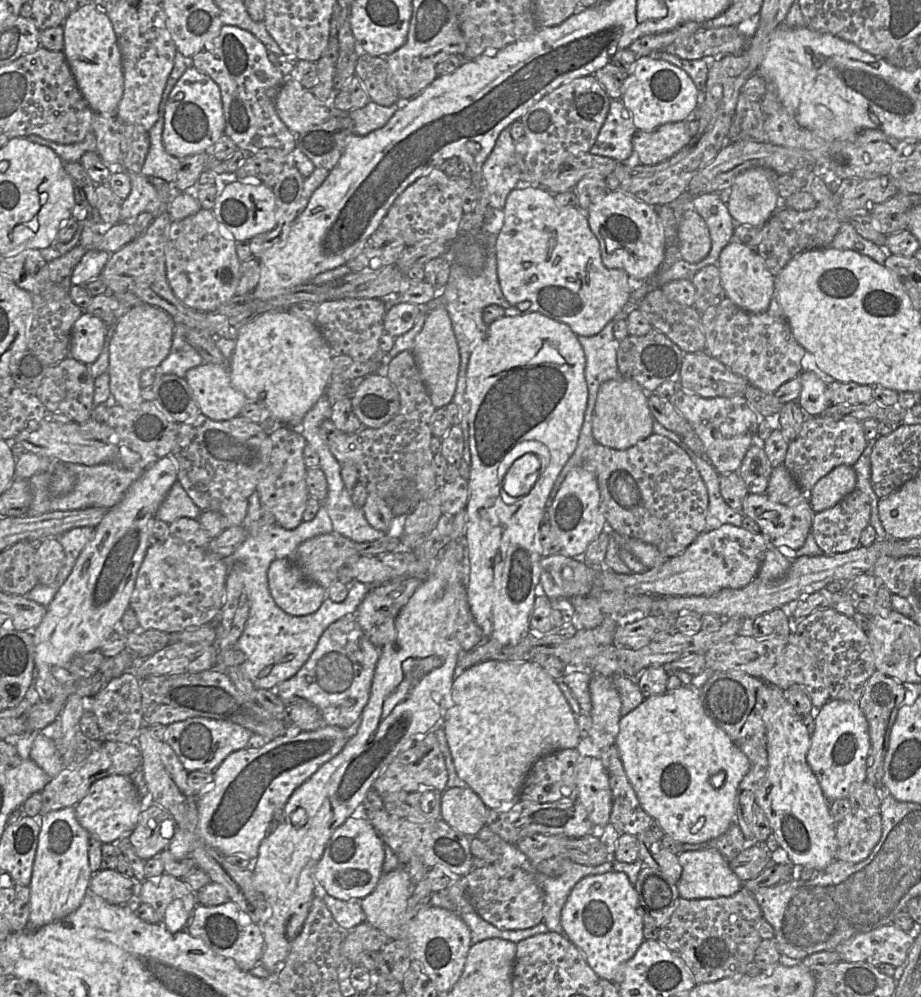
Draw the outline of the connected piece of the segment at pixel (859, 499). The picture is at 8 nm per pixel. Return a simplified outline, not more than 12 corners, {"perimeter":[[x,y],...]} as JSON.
{"perimeter":[[858,489],[814,513],[823,554],[860,546],[869,497]]}

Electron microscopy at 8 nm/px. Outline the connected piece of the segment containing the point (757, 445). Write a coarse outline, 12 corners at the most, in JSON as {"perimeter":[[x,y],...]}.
{"perimeter":[[755,441],[738,469],[748,493],[766,492],[772,467]]}

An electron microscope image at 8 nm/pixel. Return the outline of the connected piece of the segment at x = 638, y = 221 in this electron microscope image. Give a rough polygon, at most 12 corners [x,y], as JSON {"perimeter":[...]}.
{"perimeter":[[610,191],[587,210],[603,264],[632,281],[665,258],[656,208]]}

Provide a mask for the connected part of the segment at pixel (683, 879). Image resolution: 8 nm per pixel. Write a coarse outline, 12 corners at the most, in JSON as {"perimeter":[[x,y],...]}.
{"perimeter":[[714,848],[682,851],[684,899],[729,897],[743,882]]}

